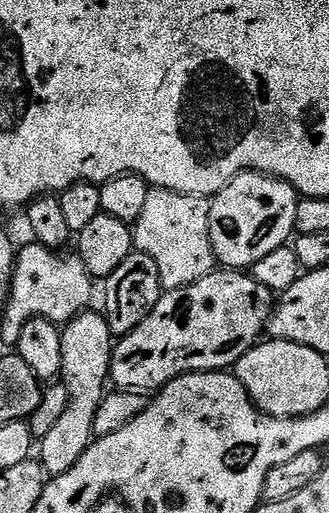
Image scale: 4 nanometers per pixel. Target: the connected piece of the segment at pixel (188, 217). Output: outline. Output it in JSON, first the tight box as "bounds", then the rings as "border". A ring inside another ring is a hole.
{"bounds":[132,189,217,291],"border":[[[149,189],[142,216],[134,223],[132,244],[139,253],[158,264],[158,276],[165,291],[177,290],[202,280],[217,269],[210,244],[211,201],[198,194],[179,194],[173,190]]]}

